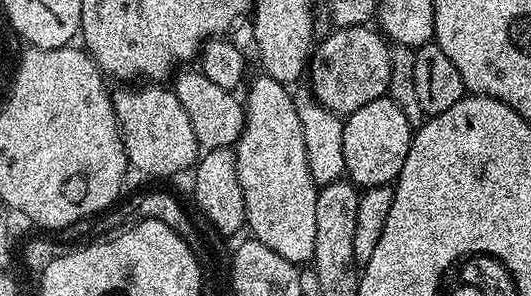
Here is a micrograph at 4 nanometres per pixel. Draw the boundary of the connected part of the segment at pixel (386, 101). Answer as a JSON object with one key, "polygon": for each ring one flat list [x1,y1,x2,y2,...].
{"polygon":[[387,94,368,102,368,106,360,106,345,117,342,129,346,176,362,190,393,185,404,166,404,158,408,158,412,139,411,122,394,99]]}

